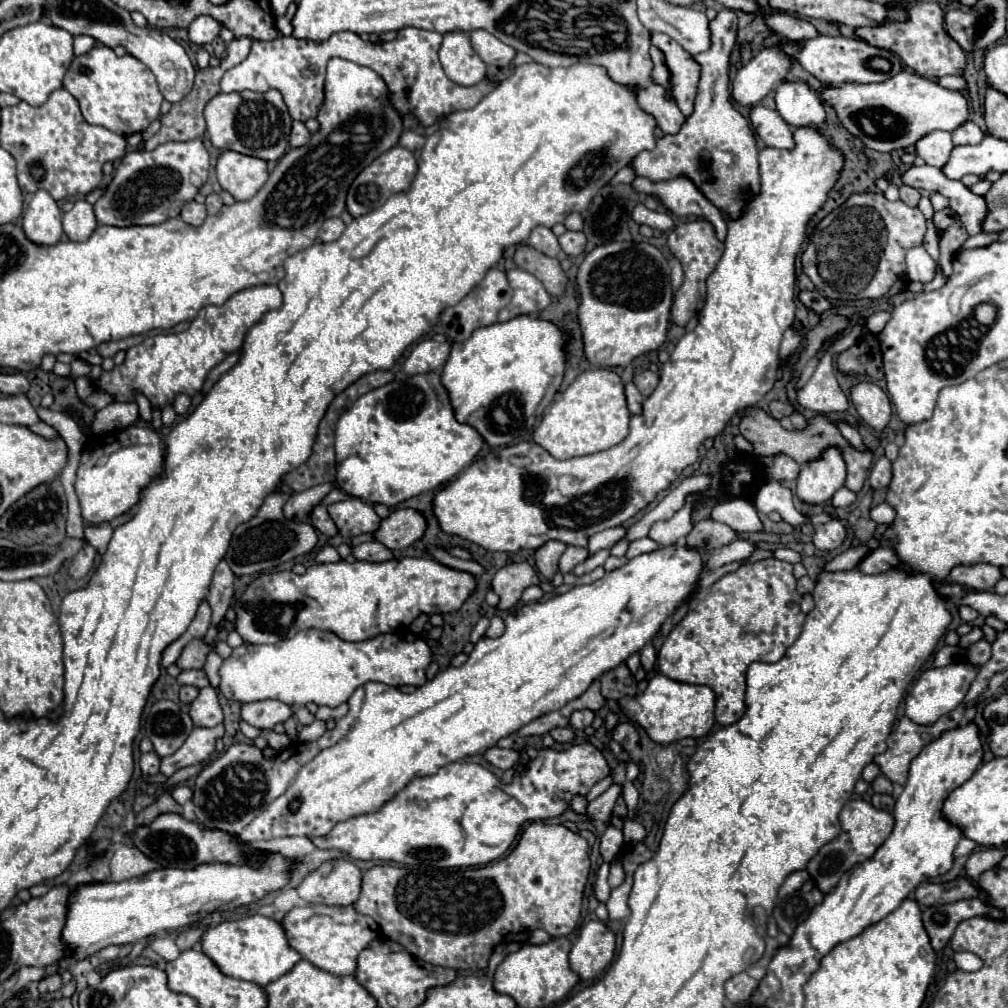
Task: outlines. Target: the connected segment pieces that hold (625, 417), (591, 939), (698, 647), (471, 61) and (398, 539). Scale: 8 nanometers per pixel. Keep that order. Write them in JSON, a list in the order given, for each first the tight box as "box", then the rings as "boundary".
[{"box":[532,368,630,460],"boundary":[[[606,368],[582,372],[546,410],[542,422],[532,432],[532,440],[556,460],[602,452],[628,436],[630,412],[624,398],[624,382]]]},{"box":[570,920,616,980],"boundary":[[[600,920],[588,922],[570,950],[570,966],[582,980],[600,976],[614,958],[616,936]]]},{"box":[658,558,804,726],"boundary":[[[764,558],[758,562],[742,564],[736,572],[722,576],[708,592],[702,596],[696,606],[682,618],[680,624],[668,634],[660,652],[658,668],[664,676],[688,682],[688,684],[706,684],[714,690],[718,698],[716,722],[722,726],[734,724],[744,714],[744,694],[746,694],[746,670],[752,662],[778,662],[788,646],[800,636],[804,614],[800,610],[800,594],[796,592],[796,578],[792,574],[792,564]]]},{"box":[440,32,488,86],"boundary":[[[448,32],[440,46],[440,64],[446,76],[460,86],[478,84],[488,72],[486,64],[472,50],[470,38],[466,32]]]},{"box":[372,508,426,550],"boundary":[[[400,508],[390,512],[372,534],[374,540],[382,542],[390,550],[404,550],[422,538],[426,530],[426,520],[412,508]]]}]

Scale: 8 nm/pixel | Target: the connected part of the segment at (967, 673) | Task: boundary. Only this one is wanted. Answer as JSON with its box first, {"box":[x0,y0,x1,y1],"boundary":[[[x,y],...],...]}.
{"box":[904,662,978,724],"boundary":[[[954,662],[948,664],[944,668],[930,668],[926,670],[912,686],[910,694],[904,700],[906,706],[906,716],[916,722],[916,724],[932,724],[936,722],[940,716],[952,712],[966,696],[970,684],[974,682],[976,674],[978,674],[978,666],[972,666],[972,662]]]}

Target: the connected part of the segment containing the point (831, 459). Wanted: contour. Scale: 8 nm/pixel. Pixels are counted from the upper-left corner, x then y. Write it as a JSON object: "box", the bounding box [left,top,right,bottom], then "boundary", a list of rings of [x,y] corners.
{"box":[796,446,846,504],"boundary":[[[836,446],[826,448],[820,458],[806,462],[798,476],[796,494],[808,504],[824,504],[846,482],[846,462],[842,450]]]}

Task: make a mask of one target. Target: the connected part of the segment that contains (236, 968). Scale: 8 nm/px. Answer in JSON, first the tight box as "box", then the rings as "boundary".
{"box":[202,914,302,986],"boundary":[[[254,914],[248,918],[240,918],[234,922],[222,922],[212,926],[202,936],[202,952],[208,954],[222,974],[254,982],[258,986],[266,986],[276,978],[284,976],[296,962],[302,960],[302,954],[292,950],[288,944],[284,926],[272,918]]]}

